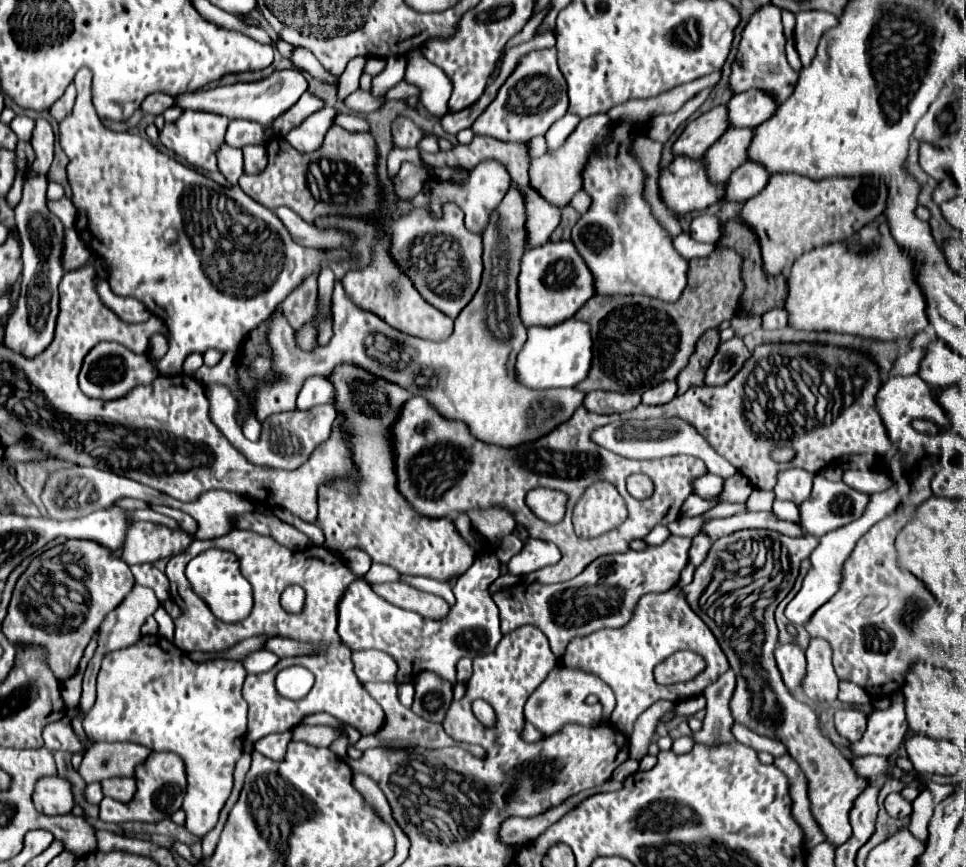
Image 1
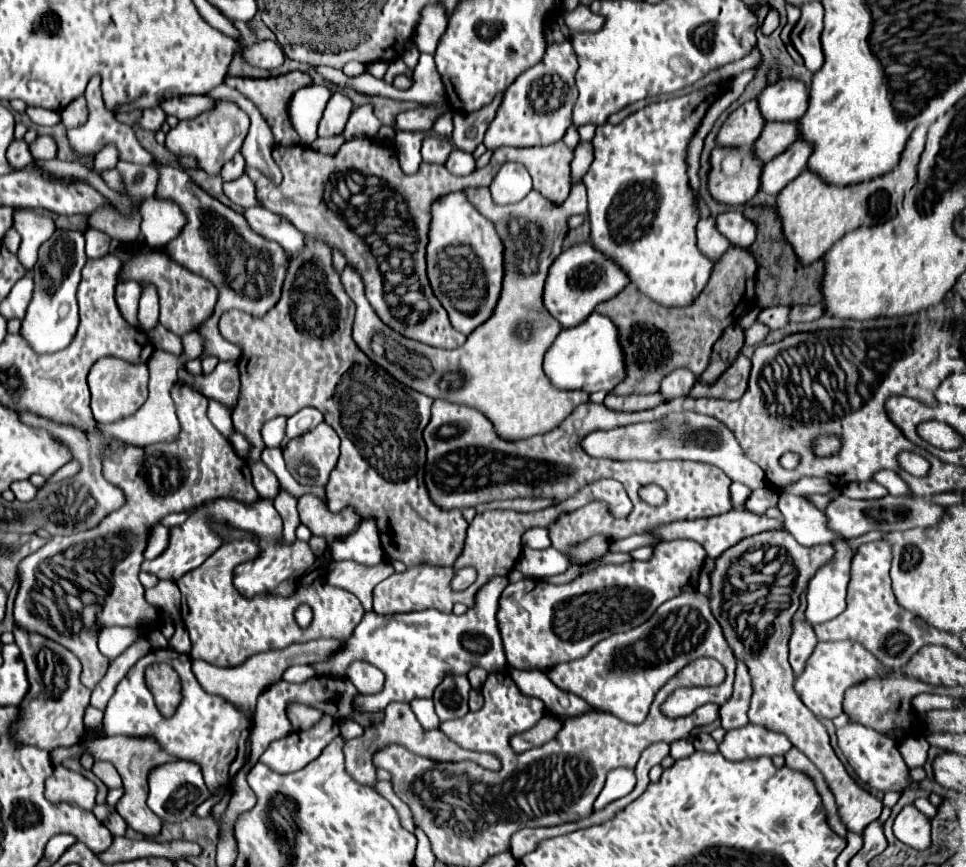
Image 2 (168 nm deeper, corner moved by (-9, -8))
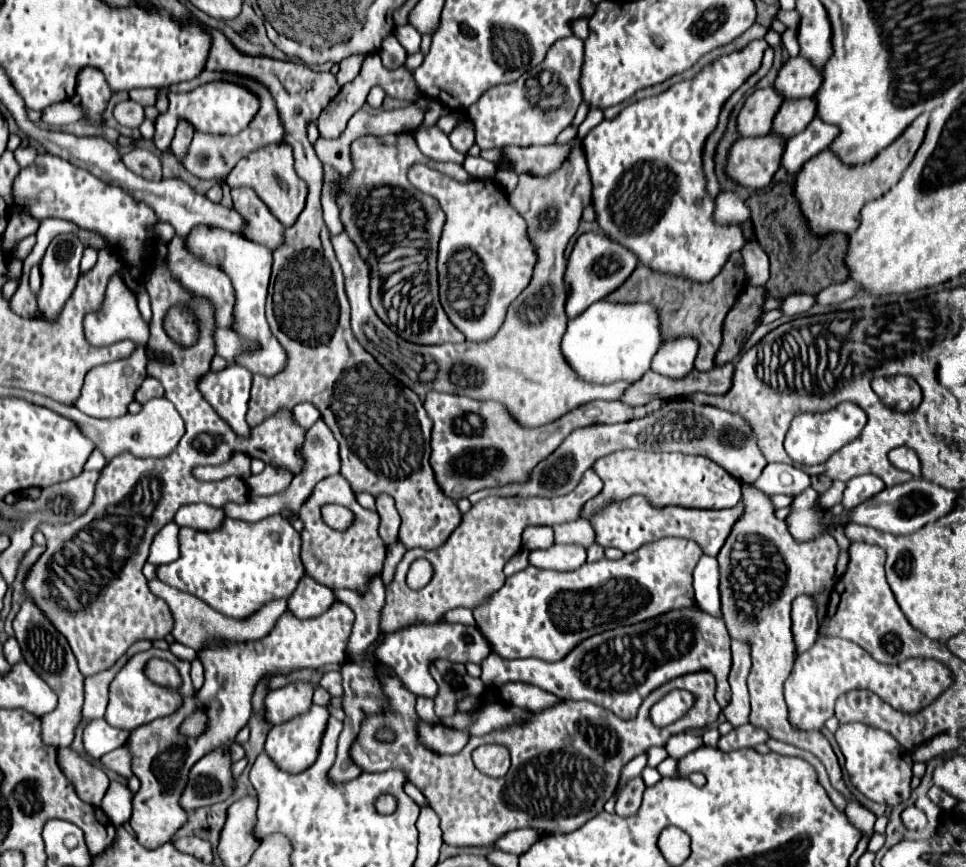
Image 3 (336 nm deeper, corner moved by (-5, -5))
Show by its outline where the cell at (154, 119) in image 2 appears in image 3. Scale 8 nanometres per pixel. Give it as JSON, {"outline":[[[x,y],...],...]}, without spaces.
{"outline":[[[120,101],[116,107],[114,107],[114,119],[124,125],[124,127],[132,127],[136,129],[142,121],[144,121],[144,109],[134,103],[134,101]]]}

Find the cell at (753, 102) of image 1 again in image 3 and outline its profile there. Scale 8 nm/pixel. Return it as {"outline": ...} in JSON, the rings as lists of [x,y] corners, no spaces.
{"outline":[[[792,57],[786,61],[786,65],[780,69],[774,89],[784,99],[800,99],[800,97],[814,97],[820,83],[822,83],[822,69],[812,65],[804,57]]]}

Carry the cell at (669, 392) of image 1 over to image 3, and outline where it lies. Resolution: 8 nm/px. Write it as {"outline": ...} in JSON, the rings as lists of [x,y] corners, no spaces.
{"outline":[[[676,337],[672,341],[666,341],[658,349],[658,353],[652,359],[652,371],[674,379],[682,379],[692,371],[696,355],[698,343],[694,337]]]}

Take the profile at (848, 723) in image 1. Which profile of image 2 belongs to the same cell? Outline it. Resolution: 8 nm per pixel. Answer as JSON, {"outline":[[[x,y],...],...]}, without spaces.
{"outline":[[[850,722],[842,728],[838,728],[836,734],[838,734],[838,746],[844,752],[848,764],[854,768],[858,778],[862,782],[866,782],[868,786],[884,790],[884,792],[886,790],[902,792],[904,786],[910,782],[908,768],[898,752],[896,742],[892,742],[884,734],[876,734],[876,730],[868,730],[868,726],[860,726],[858,722]]]}

